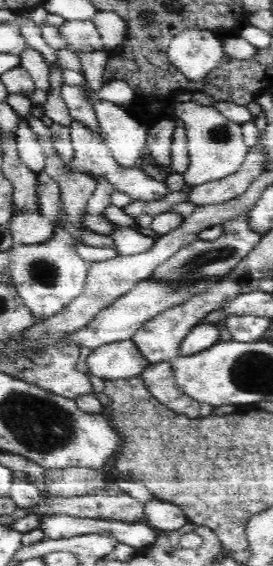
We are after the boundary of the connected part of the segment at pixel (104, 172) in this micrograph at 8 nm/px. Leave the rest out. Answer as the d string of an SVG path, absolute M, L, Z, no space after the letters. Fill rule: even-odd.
M72 120L68 127L73 146L73 156L69 162L64 164L68 171L90 172L96 177L104 178L114 188L115 192L126 193L134 201L163 199L170 192L165 182L151 178L138 165L132 166L132 168L120 166L119 162L114 160L110 149L103 140L102 134L89 130L89 128L75 120Z

